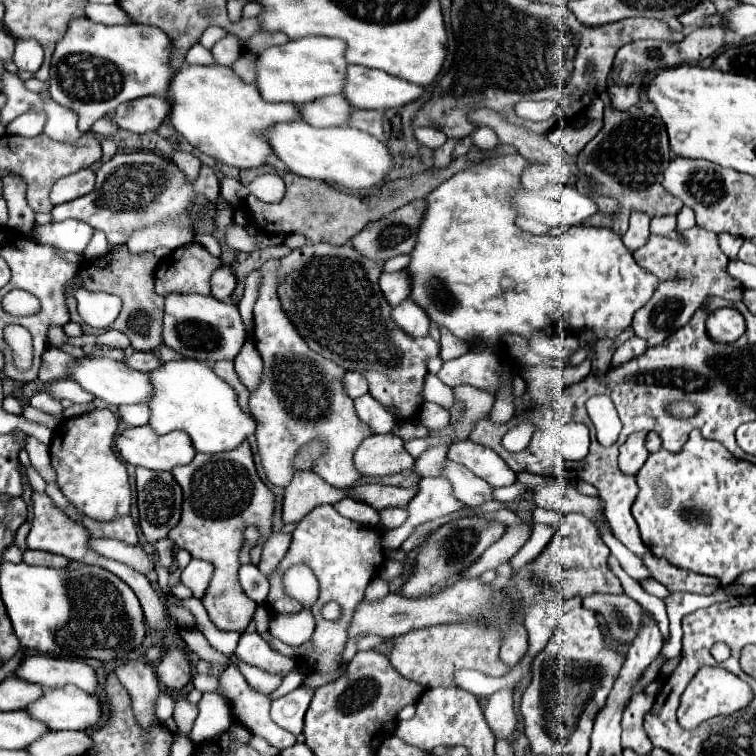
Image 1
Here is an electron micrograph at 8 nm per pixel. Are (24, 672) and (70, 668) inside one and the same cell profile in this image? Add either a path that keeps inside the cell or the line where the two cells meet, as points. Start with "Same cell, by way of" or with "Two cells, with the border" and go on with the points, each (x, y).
Same cell, by way of (44, 675)

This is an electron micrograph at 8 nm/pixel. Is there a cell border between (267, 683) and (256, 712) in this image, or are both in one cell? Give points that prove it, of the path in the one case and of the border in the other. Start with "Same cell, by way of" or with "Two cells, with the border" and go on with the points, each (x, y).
Two cells, with the border (234, 665), (241, 671), (245, 680), (252, 686), (252, 689), (271, 695)

